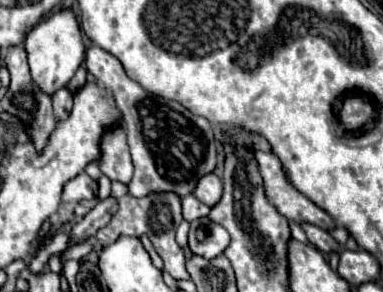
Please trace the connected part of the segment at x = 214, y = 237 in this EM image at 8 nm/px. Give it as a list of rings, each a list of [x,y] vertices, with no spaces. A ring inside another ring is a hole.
[[[202,217],[190,223],[188,233],[188,247],[194,255],[214,259],[224,253],[224,249],[230,245],[228,231],[214,223],[210,217]]]

